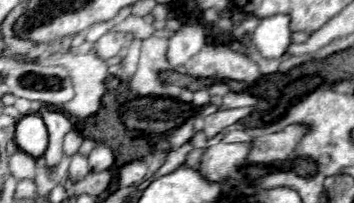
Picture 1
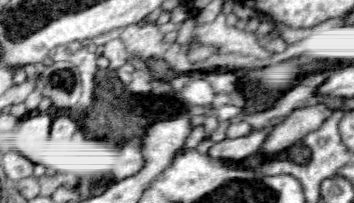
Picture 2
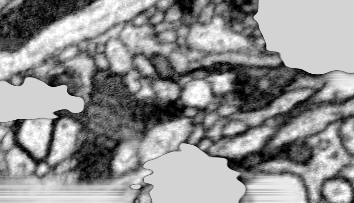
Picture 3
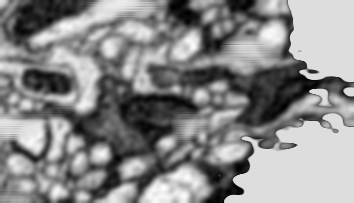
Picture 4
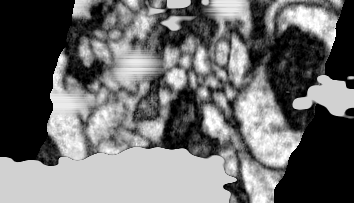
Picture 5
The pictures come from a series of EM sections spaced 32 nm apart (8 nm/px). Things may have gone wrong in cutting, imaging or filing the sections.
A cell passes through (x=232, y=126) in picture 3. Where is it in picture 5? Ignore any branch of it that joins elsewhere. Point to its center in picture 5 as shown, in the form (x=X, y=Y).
(x=222, y=56)

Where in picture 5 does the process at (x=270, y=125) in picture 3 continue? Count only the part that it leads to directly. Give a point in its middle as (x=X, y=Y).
(x=240, y=56)

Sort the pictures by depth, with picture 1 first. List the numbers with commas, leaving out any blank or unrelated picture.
1, 4, 5, 2, 3

